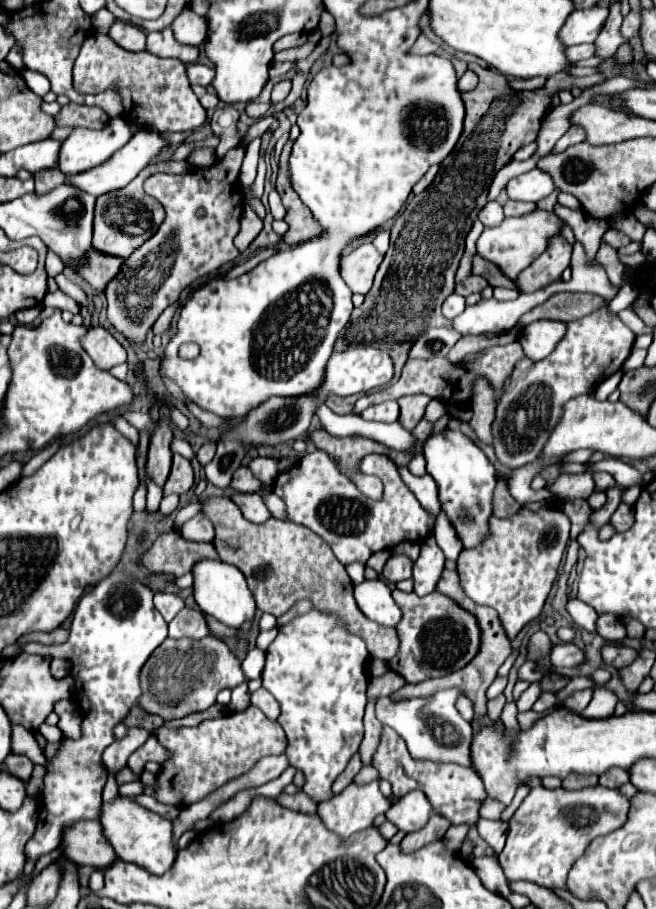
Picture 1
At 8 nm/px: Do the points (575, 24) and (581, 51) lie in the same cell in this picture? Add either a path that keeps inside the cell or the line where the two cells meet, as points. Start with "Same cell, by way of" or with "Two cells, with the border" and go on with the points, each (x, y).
Two cells, with the border (567, 47), (578, 44), (594, 43)

